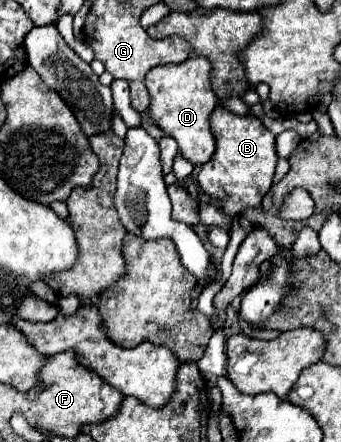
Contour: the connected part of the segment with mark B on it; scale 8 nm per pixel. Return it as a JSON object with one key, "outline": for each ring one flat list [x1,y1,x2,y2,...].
{"outline":[[217,106,211,114,211,132,215,136,215,152,211,160,201,166,201,188,231,218,239,216,245,208,261,206,263,196,273,184,273,174,277,166,275,134,267,130,257,116,239,116,223,106]]}

